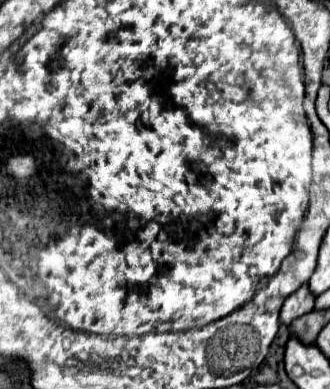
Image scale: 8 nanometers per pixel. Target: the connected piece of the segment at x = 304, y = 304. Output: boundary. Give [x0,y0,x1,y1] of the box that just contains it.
[280,284,314,326]

